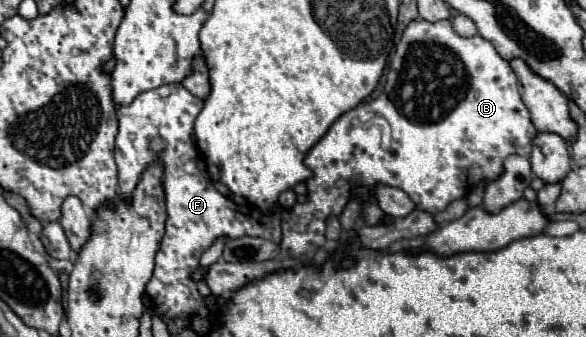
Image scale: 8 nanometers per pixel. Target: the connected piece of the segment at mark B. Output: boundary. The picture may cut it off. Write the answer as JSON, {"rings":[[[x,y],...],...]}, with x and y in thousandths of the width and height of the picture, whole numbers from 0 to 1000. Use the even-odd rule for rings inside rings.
{"rings":[[[712,53],[691,83],[688,113],[674,142],[654,279],[582,338],[565,368],[558,398],[527,445],[520,469],[520,487],[534,504],[534,528],[524,534],[527,593],[520,599],[520,611],[503,605],[500,617],[483,623],[483,712],[476,724],[480,760],[534,760],[538,742],[551,730],[555,653],[561,641],[578,641],[589,605],[599,599],[599,570],[613,552],[623,552],[630,564],[647,546],[684,558],[715,623],[746,635],[759,623],[773,593],[797,582],[800,564],[794,558],[848,534],[858,516],[858,481],[869,457],[903,463],[913,404],[913,374],[906,368],[899,315],[892,309],[882,267],[879,214],[845,154],[841,131],[824,119],[817,101],[804,113],[783,107],[770,83],[766,59],[735,71]],[[640,344],[657,350],[671,386],[671,421],[664,445],[650,439],[650,380],[643,374],[626,380],[626,392],[599,392],[602,356],[626,362]]]}

